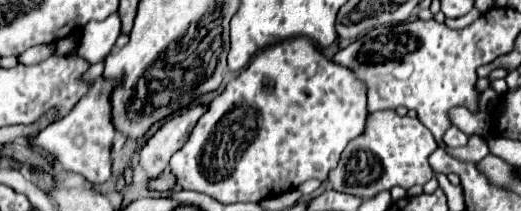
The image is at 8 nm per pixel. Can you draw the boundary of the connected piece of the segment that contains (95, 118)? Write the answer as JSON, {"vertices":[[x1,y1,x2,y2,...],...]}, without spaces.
{"vertices":[[99,78,65,118,41,130,31,144,37,148,45,148,47,154,55,158,55,162,59,162,65,170,83,174,89,186,93,188,107,182,111,176,111,142,115,136,115,128,111,122,109,94,113,86,115,86,113,80]]}

